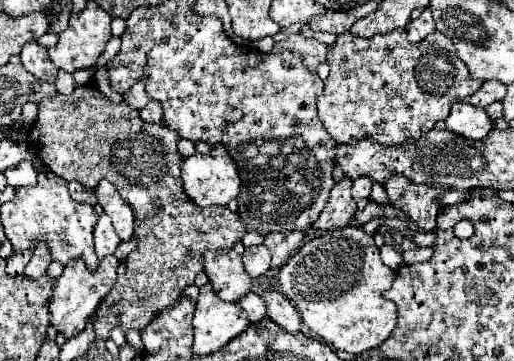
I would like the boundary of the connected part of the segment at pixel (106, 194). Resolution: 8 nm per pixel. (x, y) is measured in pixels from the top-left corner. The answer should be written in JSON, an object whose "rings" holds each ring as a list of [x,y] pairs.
{"rings":[[[105,179],[95,187],[95,195],[97,195],[97,201],[103,207],[103,211],[111,217],[113,227],[115,227],[117,235],[121,237],[121,241],[129,241],[133,237],[133,211],[131,211],[131,207],[121,199],[117,189]]]}

